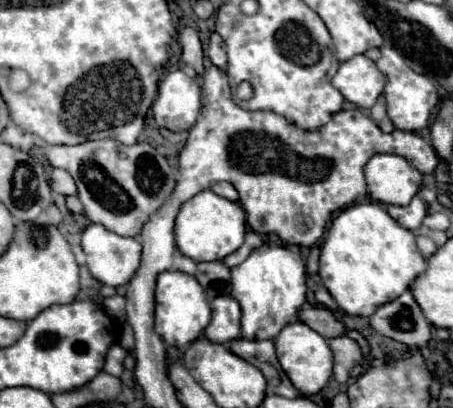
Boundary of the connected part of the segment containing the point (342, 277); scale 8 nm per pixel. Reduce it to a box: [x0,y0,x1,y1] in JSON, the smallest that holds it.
[318,203,426,317]

